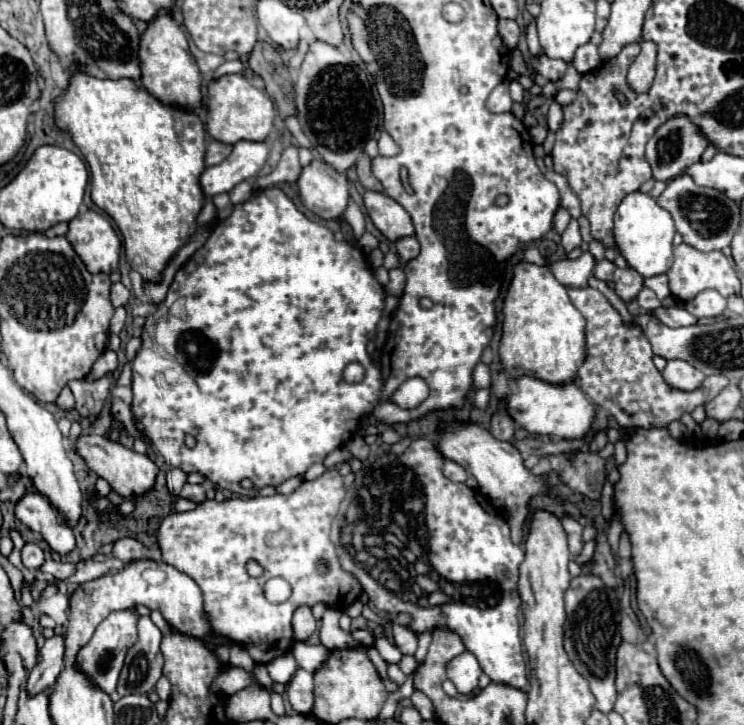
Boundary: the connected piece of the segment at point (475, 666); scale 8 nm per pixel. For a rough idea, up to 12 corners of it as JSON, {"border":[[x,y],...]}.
{"border":[[471,652],[447,662],[459,694],[477,686],[481,666]]}

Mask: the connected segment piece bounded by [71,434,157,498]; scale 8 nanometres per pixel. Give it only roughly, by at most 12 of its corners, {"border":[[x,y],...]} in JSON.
{"border":[[109,436],[71,450],[125,498],[147,492],[157,466]]}

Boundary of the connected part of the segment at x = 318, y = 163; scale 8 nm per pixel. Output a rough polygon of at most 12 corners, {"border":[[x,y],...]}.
{"border":[[323,160],[305,166],[297,186],[323,220],[349,204],[347,176]]}

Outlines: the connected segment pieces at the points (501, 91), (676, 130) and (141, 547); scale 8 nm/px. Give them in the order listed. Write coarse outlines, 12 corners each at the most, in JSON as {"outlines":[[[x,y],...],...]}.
{"outlines":[[[503,80],[487,98],[493,114],[509,112],[509,80]],[[673,116],[647,142],[653,178],[667,182],[697,162],[707,136]],[[121,538],[113,556],[123,562],[139,560],[147,546],[137,538]]]}

